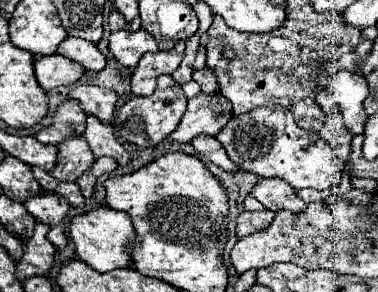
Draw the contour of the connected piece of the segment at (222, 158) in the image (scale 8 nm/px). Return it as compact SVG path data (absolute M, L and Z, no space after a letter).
M195 137L193 141L191 141L191 145L195 147L195 151L199 153L199 155L203 155L207 161L211 161L211 163L215 163L217 167L221 167L223 171L229 171L229 173L237 173L239 171L239 167L227 157L227 153L225 153L225 149L219 145L219 141L213 137Z

